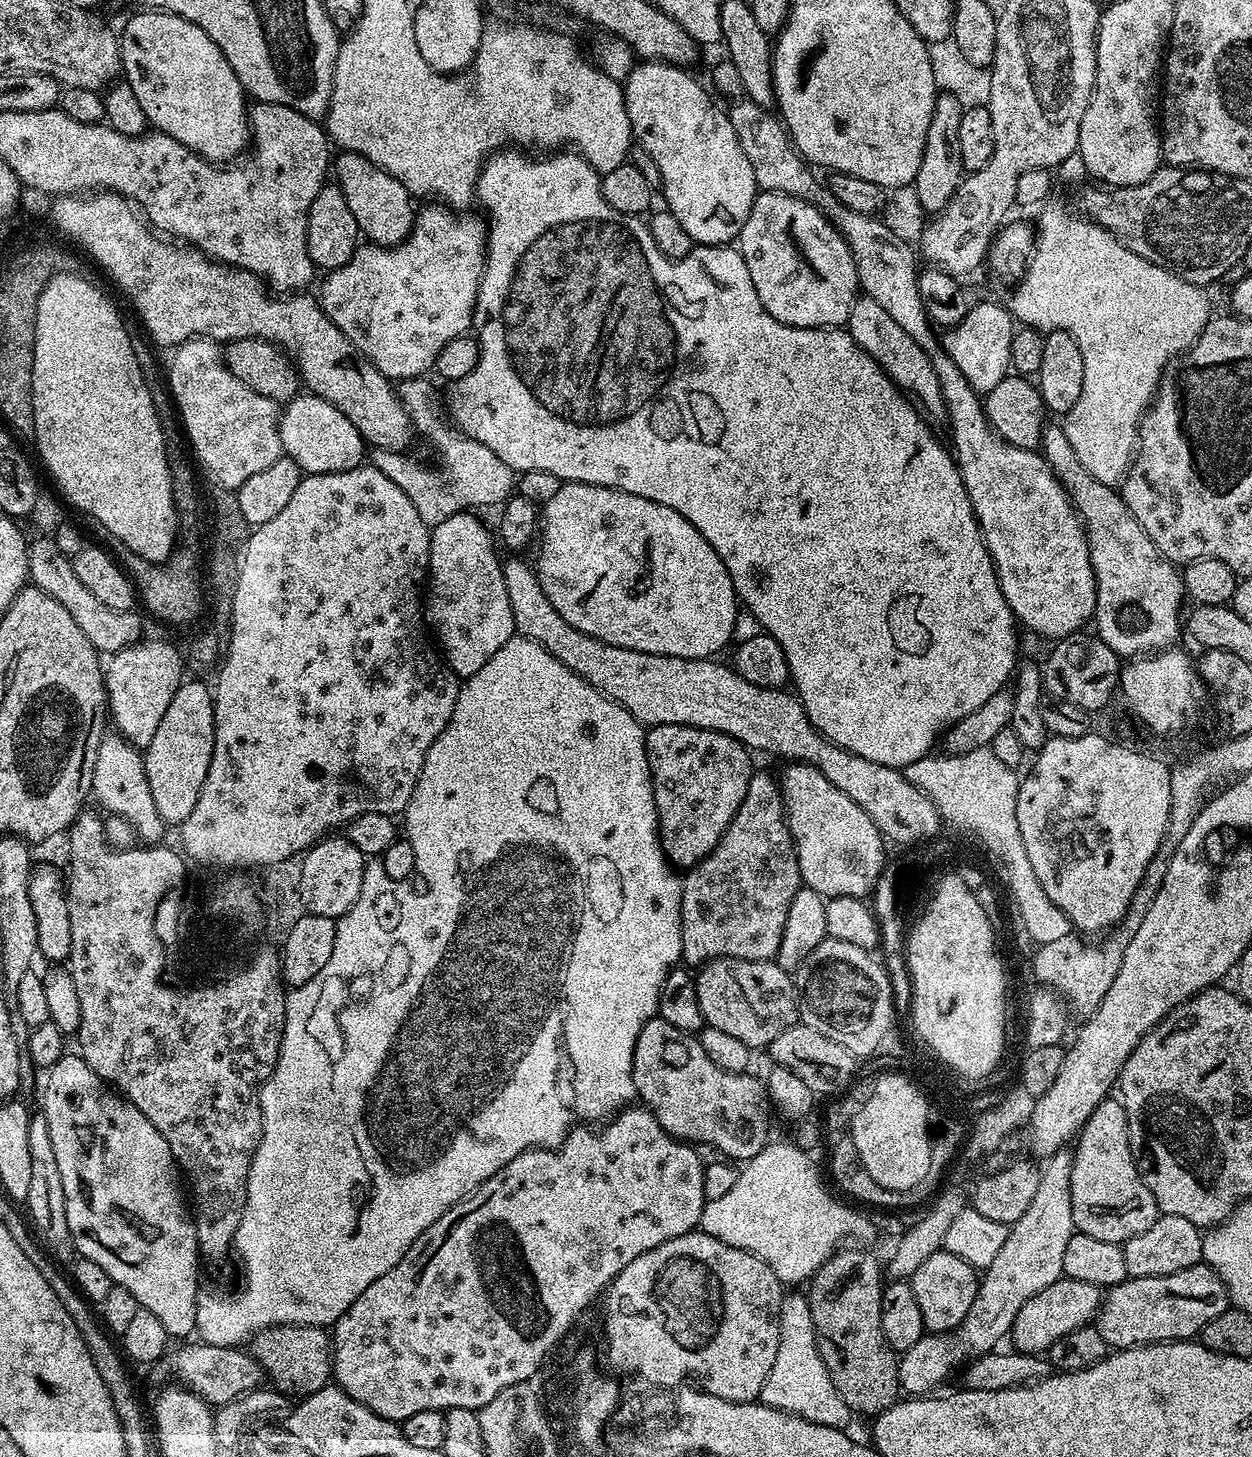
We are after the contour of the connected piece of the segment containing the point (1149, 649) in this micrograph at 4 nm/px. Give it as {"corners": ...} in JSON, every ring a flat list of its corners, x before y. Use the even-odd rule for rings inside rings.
{"corners":[[1045,427,1040,448,1044,460,1052,467,1053,474,1060,480,1066,494,1072,499,1072,505,1080,513,1080,522,1088,535,1090,562,1096,575,1095,635,1120,658,1136,658,1141,654,1155,654,1171,649,1180,632,1182,636,1180,607,1186,604,1184,582,1177,565,1164,557,1154,542,1150,542,1150,534,1138,526,1138,518,1130,514,1123,495,1113,485,1098,482,1098,478,1094,478,1094,474,1090,474,1090,470,1078,462,1078,454,1074,454,1074,446,1070,446,1070,438,1066,438,1063,427]]}

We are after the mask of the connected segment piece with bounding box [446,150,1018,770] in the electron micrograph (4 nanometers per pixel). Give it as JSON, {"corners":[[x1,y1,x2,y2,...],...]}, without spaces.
{"corners":[[501,150,484,161,484,168,481,170,476,183,475,199,488,211,488,216,486,215,486,263,484,276,480,280,474,317,478,328,480,324,480,332,478,332,480,357,470,374,451,385,452,393,448,396,448,404,446,400,446,412,456,431,470,437,474,442,482,442,489,450,494,450,494,454,498,454,498,458,502,458,502,462,506,462,506,466,510,466,513,473,547,470,548,473,554,474,562,482,617,488,626,494,638,494,642,498,650,498,650,502,670,506,670,510,678,510,678,514,682,514,682,518,686,518,686,522,693,524,702,534,702,538,706,538,706,542,710,542,710,546,714,546,718,558,722,558,722,562,730,574,730,582,734,586,737,597,742,601,743,607,745,604,756,615,757,622,764,627,761,629,767,635,773,636,778,642,778,646,782,646,788,663,791,687,794,689,800,705,806,710,810,722,823,734,824,739,834,742,839,748,854,746,854,751,862,758,870,758,870,762,878,762,901,770,910,762,918,762,918,758,929,755,935,749,932,748,935,744,937,747,945,730,951,728,953,724,957,724,962,718,966,718,966,714,974,714,974,710,978,710,978,706,982,706,982,702,994,698,994,694,1005,691,1007,684,1004,683,1007,680,1009,683,1013,679,1018,668,1018,659,1016,660,1016,628,1018,629,1018,624,1000,589,1000,583,996,577,996,564,992,560,988,548,984,545,984,535,980,532,980,522,977,520,970,498,966,494,966,486,960,477,960,468,956,464,953,453,949,449,947,452,936,441,931,426,927,424,929,421,917,411,913,401,896,387,896,383,881,370,878,362,874,362,874,358,870,354,866,354,866,350,862,350,858,346,858,342,854,342,854,338,847,330,840,328,795,328,775,320,762,306,762,302,758,298,758,290,754,290,754,282,750,282,750,270,746,270,746,262,735,247,696,246,693,247,690,254,686,254,686,258,671,260,666,254,662,254,662,250,658,250,648,227,641,226,640,216,622,214,618,210,614,210,614,206,610,206,610,202,606,202,604,192,600,189,601,173,590,166,590,162,585,156,572,150,564,150,559,154,544,154,541,155,544,156,541,160,536,156,539,155,525,154,520,150]]}

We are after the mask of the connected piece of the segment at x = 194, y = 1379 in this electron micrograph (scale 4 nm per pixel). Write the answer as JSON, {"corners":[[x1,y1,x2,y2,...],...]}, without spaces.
{"corners":[[192,1342,181,1343,184,1344,181,1348,173,1347,156,1361,154,1371,158,1379,168,1380,173,1376,177,1385,202,1397,210,1406,224,1405,261,1385,260,1380,264,1378,261,1366,245,1349,203,1342,188,1343]]}

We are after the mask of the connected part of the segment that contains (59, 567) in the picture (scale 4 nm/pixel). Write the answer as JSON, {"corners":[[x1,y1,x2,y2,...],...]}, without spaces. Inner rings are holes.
{"corners":[[55,539,32,540,28,546,28,578,35,587,42,589,54,602,58,602,74,618,74,623,86,634,88,641,95,646,96,651,101,654,120,652,131,644,141,639,140,620,135,611,119,612,110,610,103,602,98,602,86,586,82,586,78,574,74,574,74,566,70,557,58,550]]}

